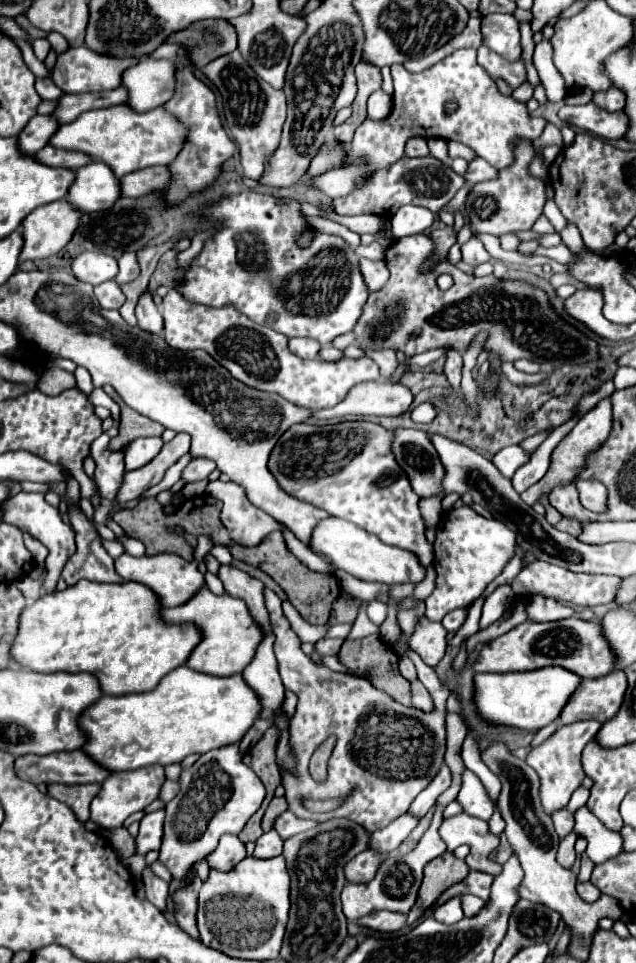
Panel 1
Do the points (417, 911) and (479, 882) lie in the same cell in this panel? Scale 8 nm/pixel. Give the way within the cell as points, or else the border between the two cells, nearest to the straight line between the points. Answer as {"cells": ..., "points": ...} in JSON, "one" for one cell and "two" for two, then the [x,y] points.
{"cells":"two","points":[[435,904],[443,892],[449,889],[449,887],[464,881],[470,871]]}

